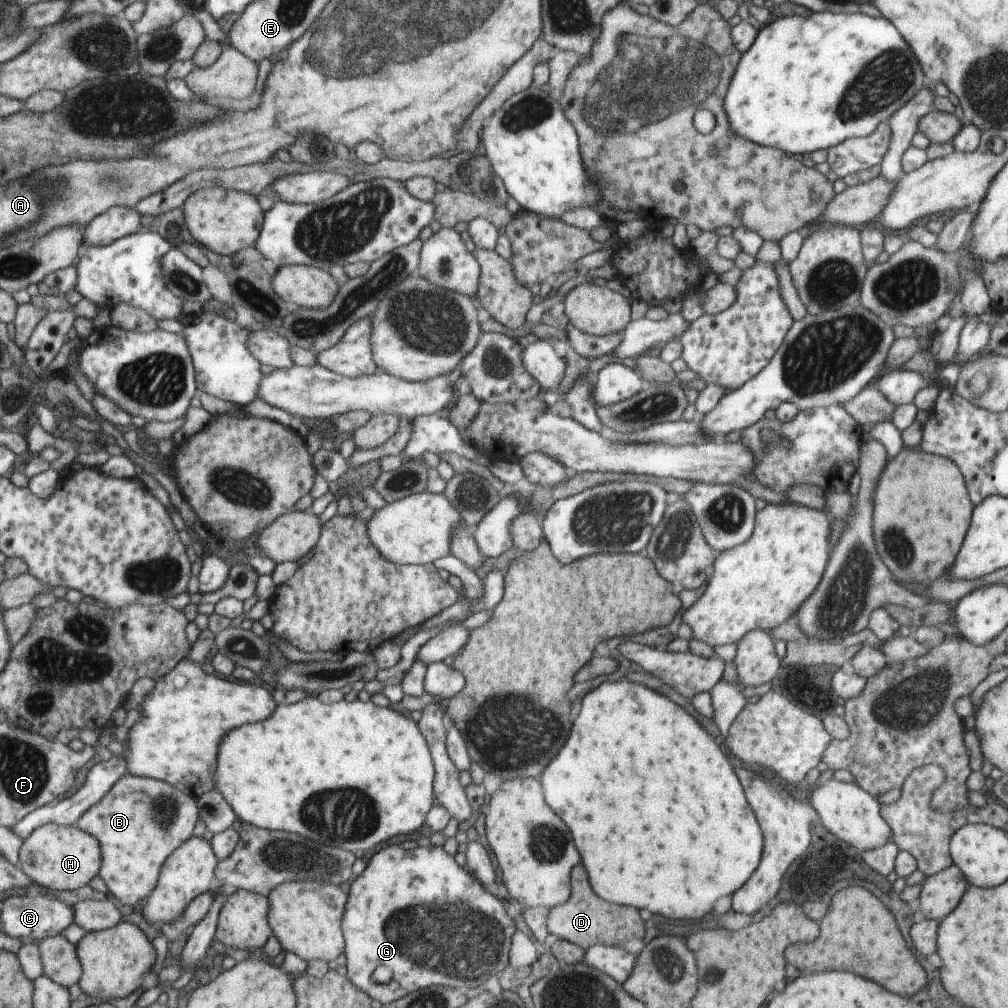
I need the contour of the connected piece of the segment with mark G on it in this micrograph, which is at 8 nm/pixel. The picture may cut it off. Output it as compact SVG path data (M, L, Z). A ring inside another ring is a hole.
M386 846L370 858L366 870L352 882L348 892L341 922L347 958L346 976L354 986L383 1005L432 985L454 987L464 992L484 986L488 978L502 974L509 966L511 938L517 931L514 919L508 918L498 898L495 891L486 892L482 883L460 868L440 846L416 848L410 852L400 846Z

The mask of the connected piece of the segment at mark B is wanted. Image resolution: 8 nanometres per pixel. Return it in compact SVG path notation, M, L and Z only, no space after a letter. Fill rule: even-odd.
M126 774L97 805L82 814L76 826L94 838L102 838L106 862L102 862L99 875L112 896L132 906L156 888L166 858L192 836L198 822L198 809L194 798L170 783Z

